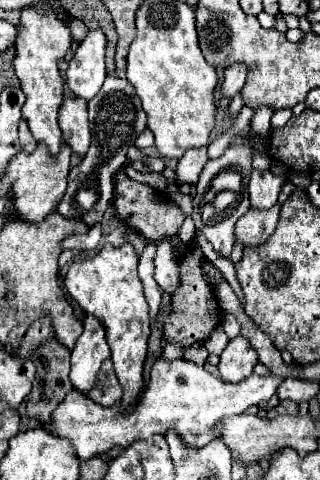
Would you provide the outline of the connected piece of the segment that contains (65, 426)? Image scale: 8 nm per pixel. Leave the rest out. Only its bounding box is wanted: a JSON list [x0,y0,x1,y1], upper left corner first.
[46,358,282,460]

